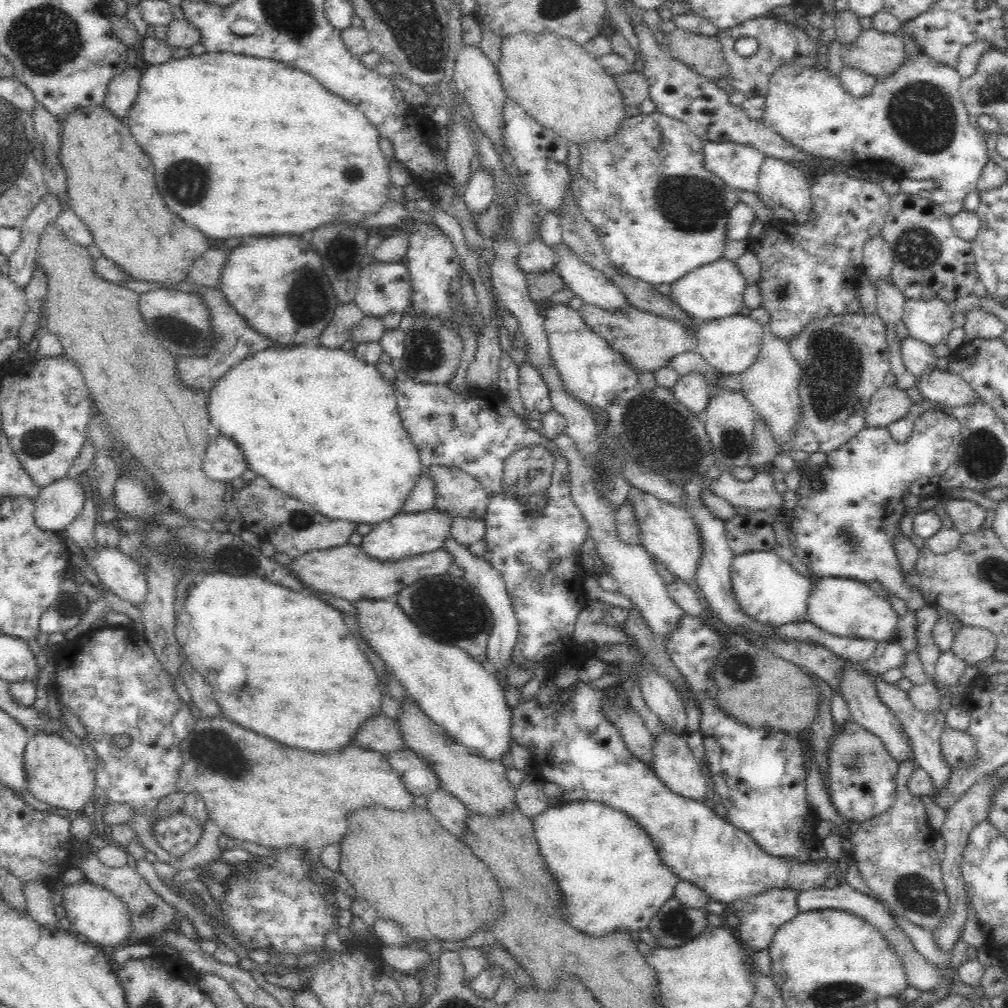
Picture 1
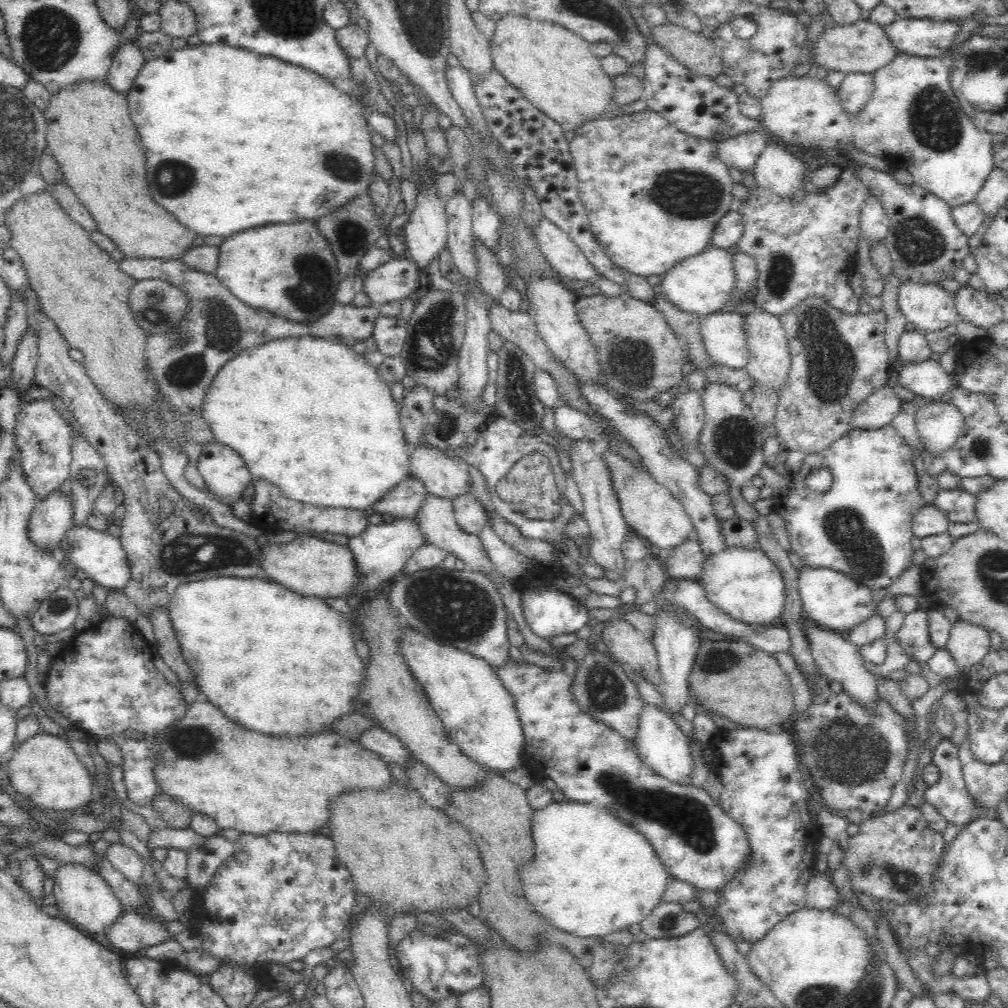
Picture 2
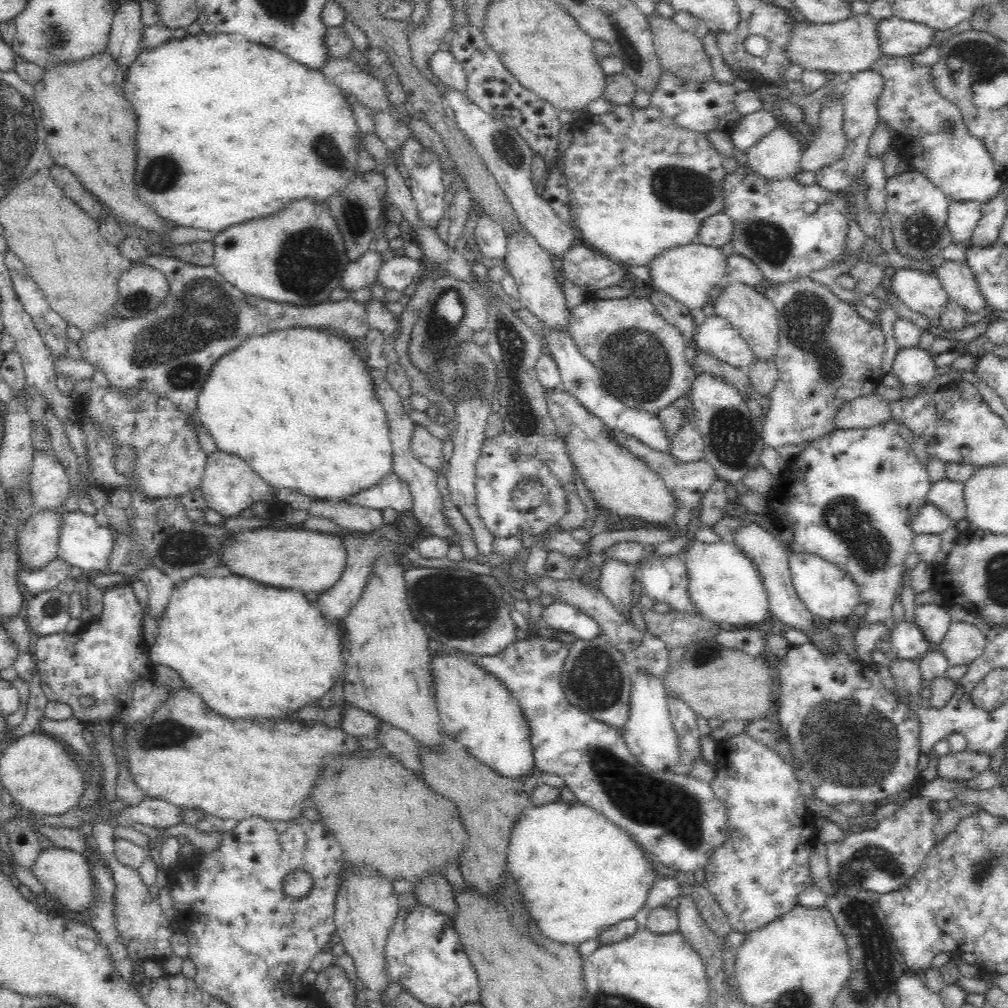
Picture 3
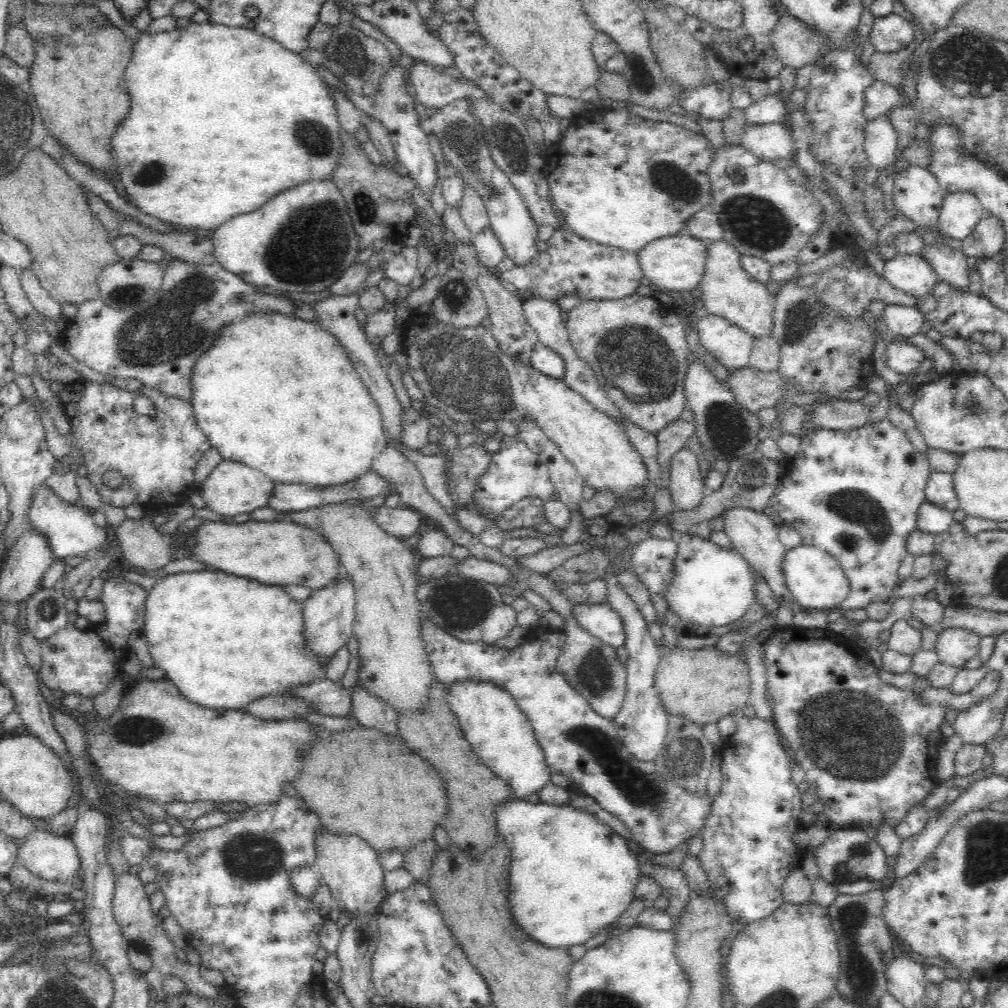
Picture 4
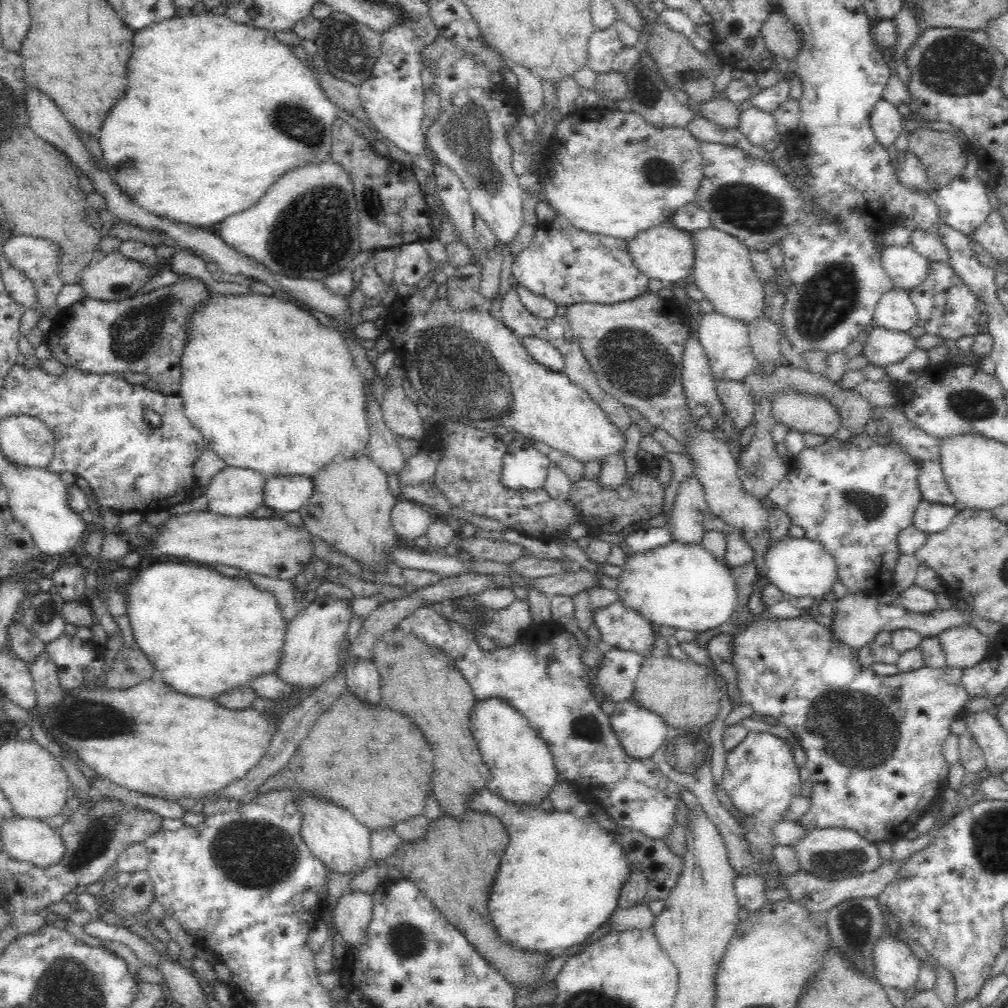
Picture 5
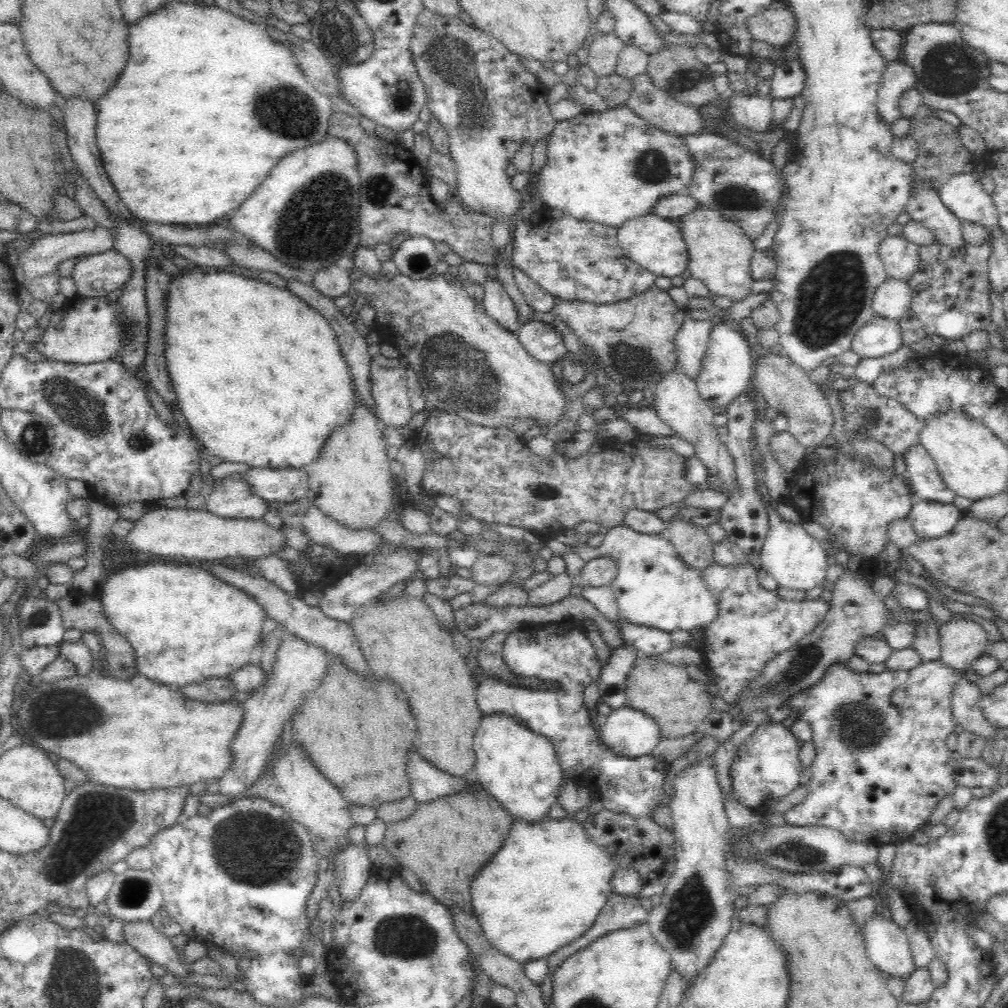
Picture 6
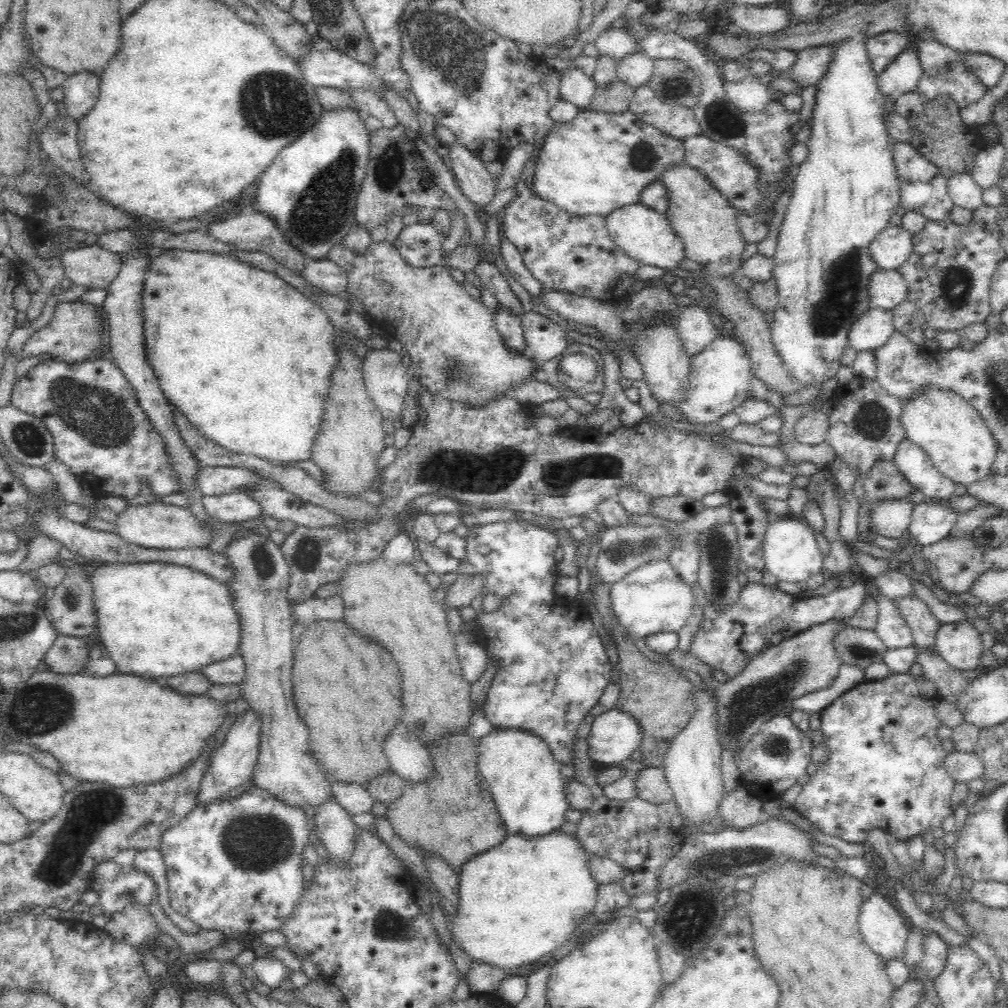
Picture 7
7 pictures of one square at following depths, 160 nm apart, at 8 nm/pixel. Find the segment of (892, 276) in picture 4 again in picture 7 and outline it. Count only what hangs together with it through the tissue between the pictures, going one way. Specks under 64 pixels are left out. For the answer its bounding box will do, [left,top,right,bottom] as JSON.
[869,226,913,270]

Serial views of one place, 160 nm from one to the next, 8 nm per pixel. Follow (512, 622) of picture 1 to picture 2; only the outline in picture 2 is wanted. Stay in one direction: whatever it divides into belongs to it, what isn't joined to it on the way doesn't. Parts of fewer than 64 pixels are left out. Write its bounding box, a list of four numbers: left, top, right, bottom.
[416,494,498,580]

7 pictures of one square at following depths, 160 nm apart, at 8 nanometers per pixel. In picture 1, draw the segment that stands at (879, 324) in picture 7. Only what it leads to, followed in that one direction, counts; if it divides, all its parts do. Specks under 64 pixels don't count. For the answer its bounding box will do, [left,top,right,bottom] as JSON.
[916,368,979,407]

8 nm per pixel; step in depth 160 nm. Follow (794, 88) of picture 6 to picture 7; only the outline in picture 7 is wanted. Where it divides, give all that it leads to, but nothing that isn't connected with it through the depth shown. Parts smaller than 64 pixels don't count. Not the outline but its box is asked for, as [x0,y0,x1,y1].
[786,45,834,90]

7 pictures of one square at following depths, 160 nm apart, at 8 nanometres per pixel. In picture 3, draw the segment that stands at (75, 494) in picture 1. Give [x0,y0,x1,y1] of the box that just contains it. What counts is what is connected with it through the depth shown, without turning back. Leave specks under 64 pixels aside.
[17,508,61,570]

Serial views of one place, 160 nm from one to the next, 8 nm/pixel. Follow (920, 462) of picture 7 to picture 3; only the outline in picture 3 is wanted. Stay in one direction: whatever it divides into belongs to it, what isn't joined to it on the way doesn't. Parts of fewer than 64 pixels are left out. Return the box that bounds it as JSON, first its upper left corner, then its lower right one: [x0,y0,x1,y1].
[927,480,965,522]

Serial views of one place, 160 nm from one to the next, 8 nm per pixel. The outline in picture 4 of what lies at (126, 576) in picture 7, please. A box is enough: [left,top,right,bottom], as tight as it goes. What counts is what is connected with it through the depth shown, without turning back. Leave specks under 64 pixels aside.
[142,568,326,711]

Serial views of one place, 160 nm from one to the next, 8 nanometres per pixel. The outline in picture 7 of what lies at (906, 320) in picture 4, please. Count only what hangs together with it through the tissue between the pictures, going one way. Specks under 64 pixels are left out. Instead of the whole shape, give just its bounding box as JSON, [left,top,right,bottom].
[869,270,907,311]

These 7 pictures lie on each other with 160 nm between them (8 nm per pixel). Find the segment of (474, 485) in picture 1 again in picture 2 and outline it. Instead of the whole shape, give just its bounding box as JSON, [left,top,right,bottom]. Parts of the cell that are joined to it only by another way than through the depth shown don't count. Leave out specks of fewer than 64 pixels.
[410,445,472,501]

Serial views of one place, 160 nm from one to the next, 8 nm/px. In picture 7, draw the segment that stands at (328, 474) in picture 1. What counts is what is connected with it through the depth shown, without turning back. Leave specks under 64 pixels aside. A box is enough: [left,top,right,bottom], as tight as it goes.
[142,249,339,463]

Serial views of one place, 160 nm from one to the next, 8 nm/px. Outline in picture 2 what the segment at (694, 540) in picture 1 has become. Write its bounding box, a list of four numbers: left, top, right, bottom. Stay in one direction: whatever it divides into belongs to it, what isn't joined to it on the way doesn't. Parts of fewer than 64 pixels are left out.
[601,449,693,553]

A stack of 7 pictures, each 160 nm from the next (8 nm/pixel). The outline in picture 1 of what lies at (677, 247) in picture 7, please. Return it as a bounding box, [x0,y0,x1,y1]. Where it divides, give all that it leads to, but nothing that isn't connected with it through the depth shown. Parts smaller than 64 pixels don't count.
[671,259,749,327]

